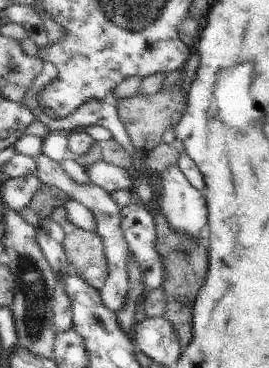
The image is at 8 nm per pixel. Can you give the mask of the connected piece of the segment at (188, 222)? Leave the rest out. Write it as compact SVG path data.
M175 161L161 178L164 189L157 202L160 213L176 233L200 241L208 215L204 195L186 179Z

